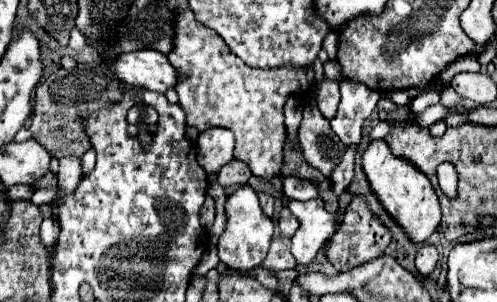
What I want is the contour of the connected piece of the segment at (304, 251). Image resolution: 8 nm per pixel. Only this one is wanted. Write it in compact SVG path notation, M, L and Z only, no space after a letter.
M322 200L316 202L288 202L288 210L300 220L298 232L292 236L292 256L298 266L310 264L318 250L336 230L338 212L328 212Z

